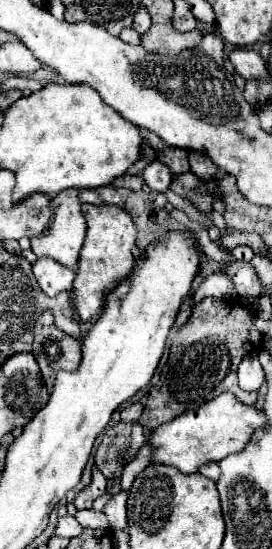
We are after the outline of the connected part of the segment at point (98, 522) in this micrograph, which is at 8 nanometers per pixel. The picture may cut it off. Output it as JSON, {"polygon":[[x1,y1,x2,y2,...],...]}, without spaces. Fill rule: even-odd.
{"polygon":[[80,510,75,518,84,528,108,528,108,520,104,518,102,512,96,510]]}

